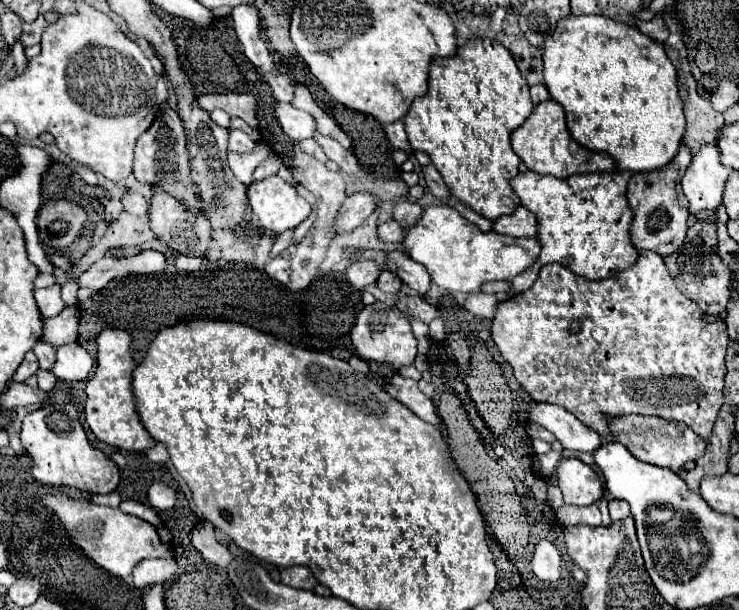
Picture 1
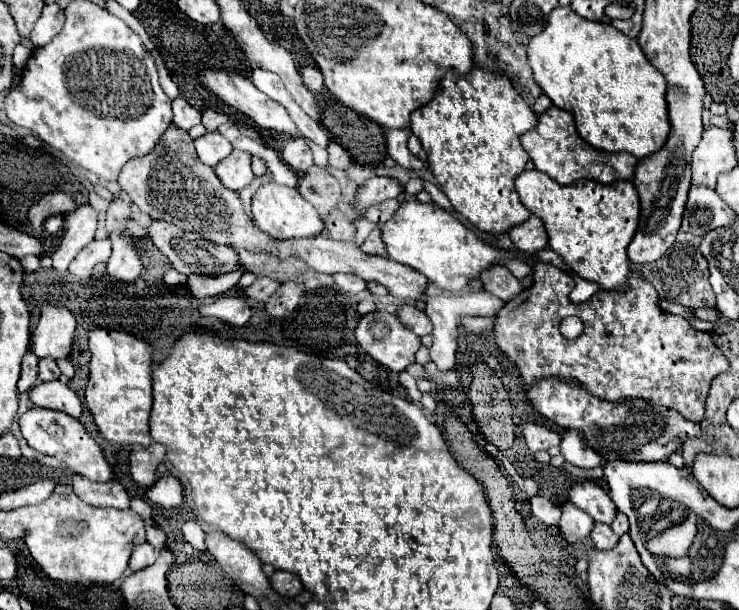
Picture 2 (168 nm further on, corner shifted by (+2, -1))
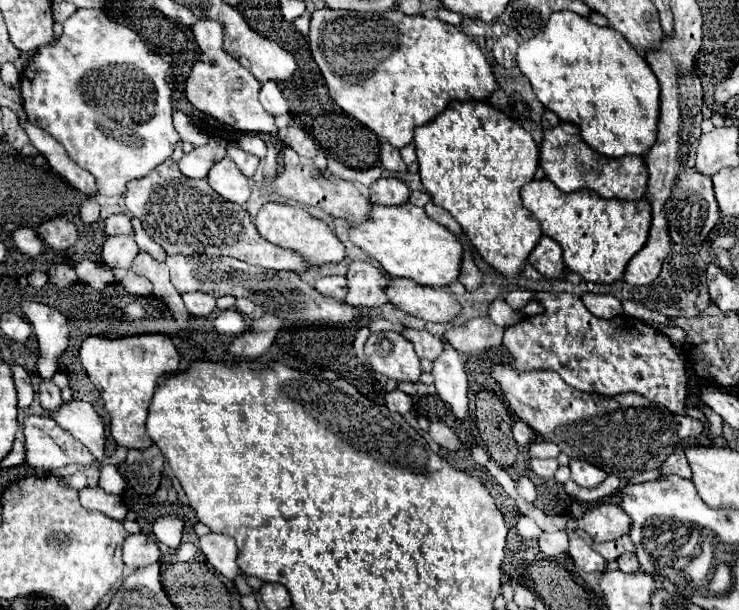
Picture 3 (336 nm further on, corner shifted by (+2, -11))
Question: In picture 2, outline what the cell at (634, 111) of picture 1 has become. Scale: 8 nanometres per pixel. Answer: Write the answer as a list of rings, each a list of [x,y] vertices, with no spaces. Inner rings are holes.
[[[557,6],[549,14],[545,30],[533,36],[527,44],[527,62],[539,88],[553,100],[555,106],[575,116],[579,136],[597,150],[629,152],[635,158],[645,158],[665,144],[669,134],[665,76],[645,58],[637,40],[615,30],[607,22],[591,22],[575,14],[569,6]]]

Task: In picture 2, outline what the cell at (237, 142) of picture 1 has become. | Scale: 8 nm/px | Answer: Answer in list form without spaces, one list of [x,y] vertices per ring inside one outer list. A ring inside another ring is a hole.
[[[209,132],[195,140],[195,150],[197,150],[199,162],[207,166],[215,166],[219,160],[223,160],[231,152],[231,144],[219,132]]]

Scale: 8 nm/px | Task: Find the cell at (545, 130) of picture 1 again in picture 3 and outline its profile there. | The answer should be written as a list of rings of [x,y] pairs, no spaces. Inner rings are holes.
[[[559,122],[555,128],[547,128],[543,132],[541,142],[541,156],[539,164],[553,184],[563,192],[575,192],[581,188],[595,190],[601,198],[619,198],[619,200],[639,200],[647,188],[647,168],[641,156],[621,156],[621,158],[605,158],[591,150],[581,134],[579,128],[571,122]]]

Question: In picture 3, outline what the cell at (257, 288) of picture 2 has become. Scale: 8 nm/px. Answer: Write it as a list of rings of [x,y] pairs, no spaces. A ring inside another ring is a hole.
[[[237,298],[235,308],[237,308],[237,312],[241,312],[247,318],[259,318],[265,314],[265,310],[261,306],[257,306],[255,302],[251,302],[249,298]]]

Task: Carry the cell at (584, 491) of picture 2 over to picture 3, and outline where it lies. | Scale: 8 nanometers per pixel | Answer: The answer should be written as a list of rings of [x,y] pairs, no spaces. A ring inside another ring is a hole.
[[[589,504],[579,524],[571,528],[585,530],[595,542],[609,542],[629,534],[629,522],[617,504]]]

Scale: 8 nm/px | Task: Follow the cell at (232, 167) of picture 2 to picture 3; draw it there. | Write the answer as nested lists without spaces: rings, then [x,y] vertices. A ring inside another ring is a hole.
[[[225,156],[221,162],[217,162],[211,168],[207,180],[211,188],[215,188],[215,192],[229,202],[245,204],[247,198],[251,196],[249,178],[243,176],[243,172],[237,168],[237,164],[229,156]]]

